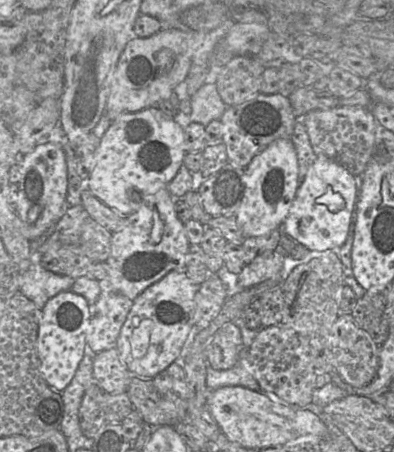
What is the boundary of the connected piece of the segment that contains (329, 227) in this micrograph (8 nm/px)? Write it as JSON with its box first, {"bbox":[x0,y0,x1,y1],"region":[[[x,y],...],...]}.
{"bbox":[281,155,358,251],"region":[[[323,155],[317,156],[300,183],[288,215],[281,225],[283,234],[295,239],[311,251],[338,250],[347,239],[349,226],[354,219],[358,193],[357,177],[338,162]]]}

